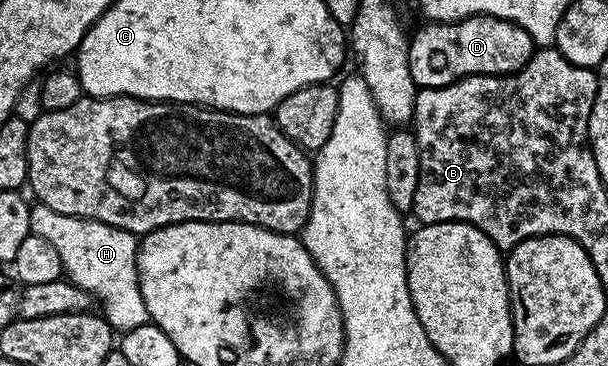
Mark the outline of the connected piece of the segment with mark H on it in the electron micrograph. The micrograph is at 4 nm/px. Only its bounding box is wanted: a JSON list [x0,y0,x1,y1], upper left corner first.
[30,203,151,334]

